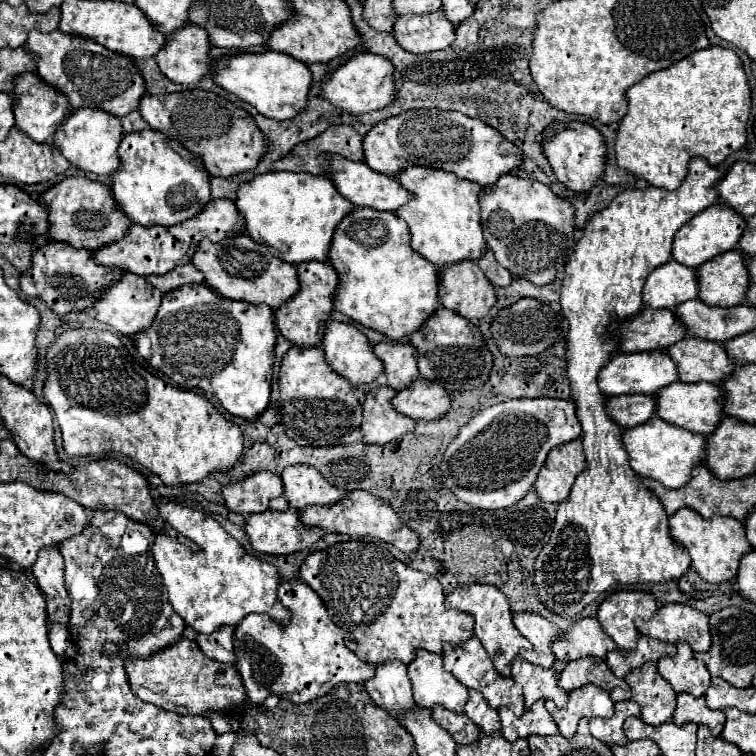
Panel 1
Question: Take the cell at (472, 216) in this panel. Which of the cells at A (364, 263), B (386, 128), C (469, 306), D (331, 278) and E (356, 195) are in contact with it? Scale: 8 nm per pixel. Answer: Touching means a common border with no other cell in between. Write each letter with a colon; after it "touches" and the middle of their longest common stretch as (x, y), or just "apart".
A: touches (411, 245)
B: touches (442, 170)
C: touches (459, 262)
D: apart
E: touches (407, 190)

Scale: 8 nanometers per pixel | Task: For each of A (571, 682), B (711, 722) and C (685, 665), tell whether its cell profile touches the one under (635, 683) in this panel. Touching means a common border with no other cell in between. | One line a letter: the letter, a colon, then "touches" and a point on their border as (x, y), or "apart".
A: touches (623, 689)
B: touches (675, 706)
C: touches (665, 679)

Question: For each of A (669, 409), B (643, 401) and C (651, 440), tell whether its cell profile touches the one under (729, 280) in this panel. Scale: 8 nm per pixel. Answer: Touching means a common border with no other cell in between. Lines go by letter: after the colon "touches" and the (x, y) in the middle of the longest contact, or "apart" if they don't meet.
A: apart
B: apart
C: apart

